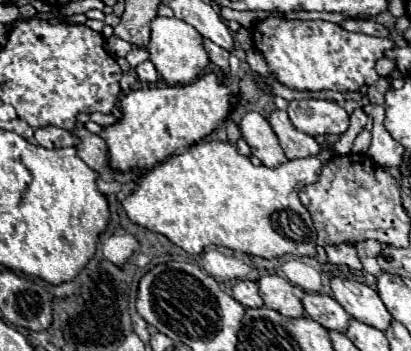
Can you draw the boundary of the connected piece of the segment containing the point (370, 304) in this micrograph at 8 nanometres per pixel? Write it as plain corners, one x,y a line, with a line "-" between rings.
332,277
330,289
332,289
334,299
354,319
358,319
366,325
372,325
380,331
384,331
388,327
388,323
392,321
392,315
388,313
382,299
378,297
378,293
372,287
368,287
360,281
348,279
348,277

